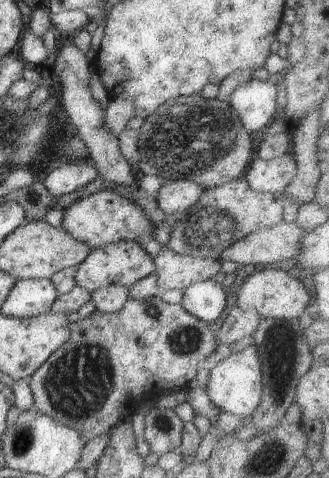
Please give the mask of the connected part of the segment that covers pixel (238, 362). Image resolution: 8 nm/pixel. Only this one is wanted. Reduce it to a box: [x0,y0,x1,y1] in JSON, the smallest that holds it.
[204,345,263,419]

